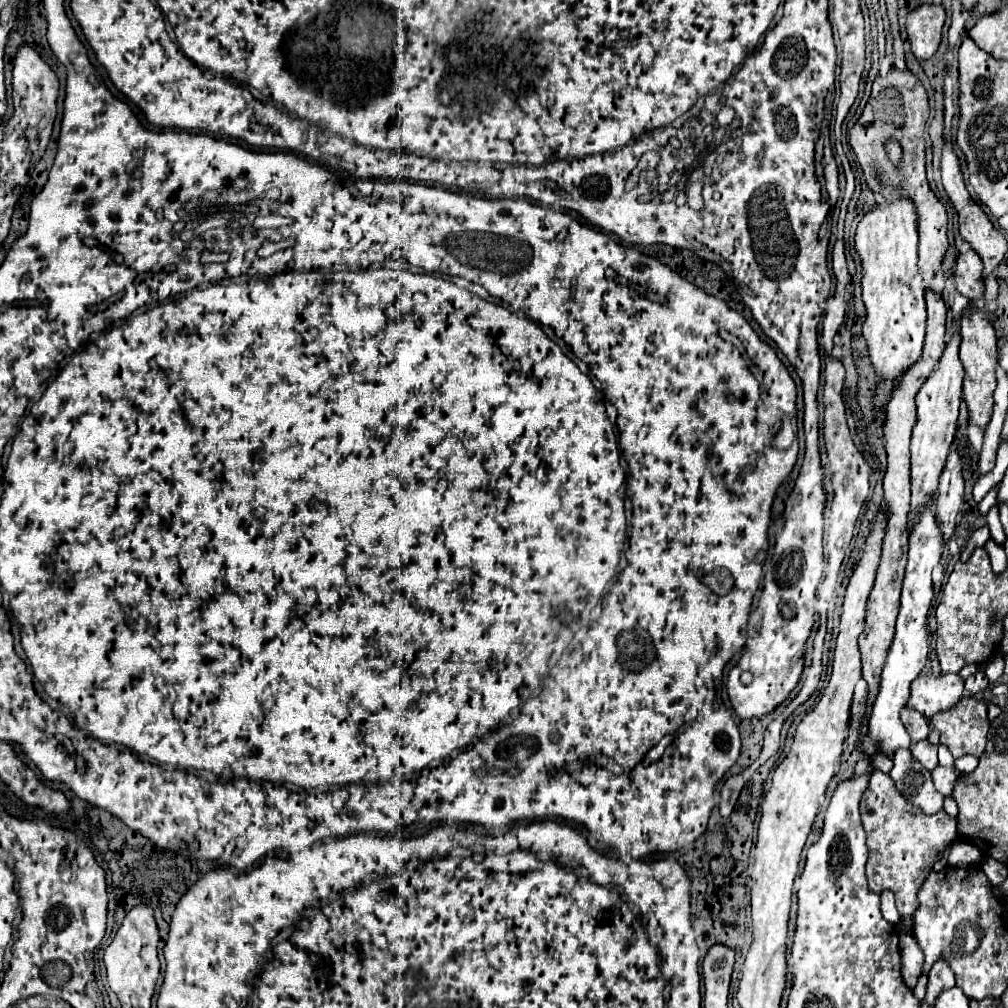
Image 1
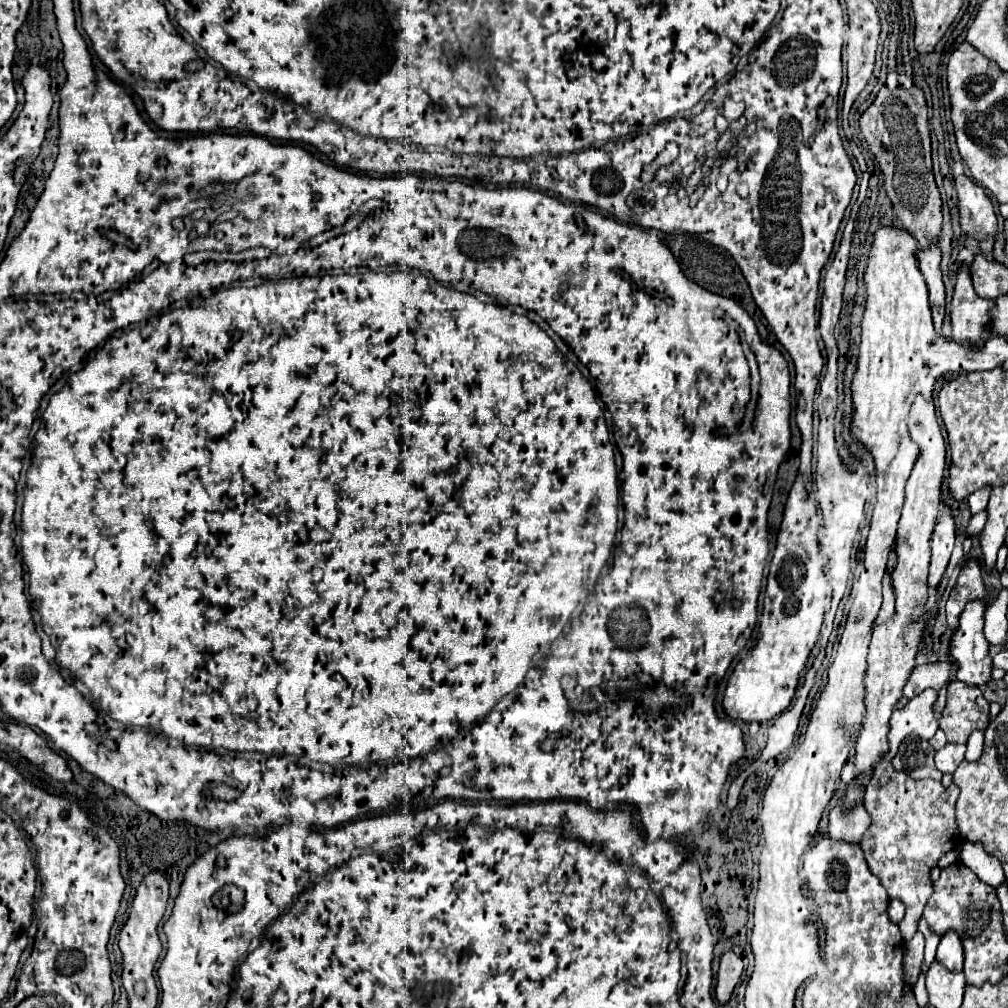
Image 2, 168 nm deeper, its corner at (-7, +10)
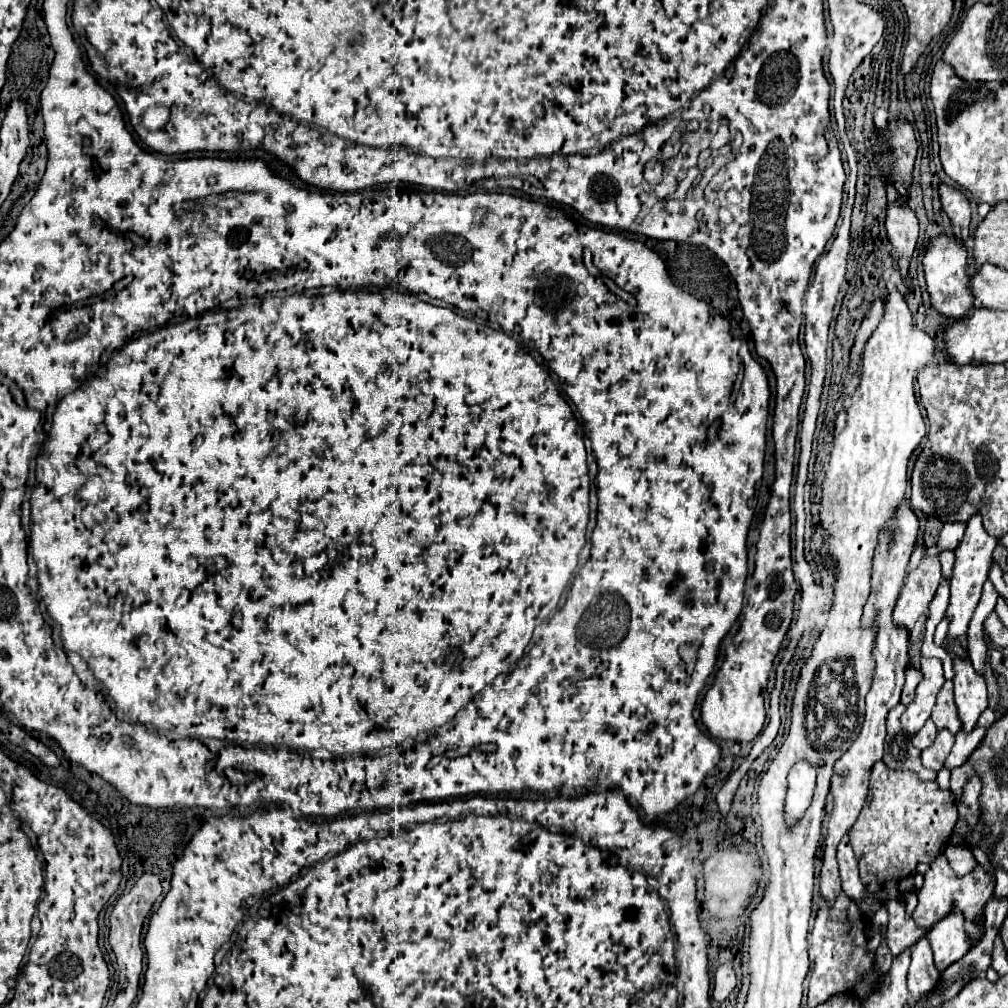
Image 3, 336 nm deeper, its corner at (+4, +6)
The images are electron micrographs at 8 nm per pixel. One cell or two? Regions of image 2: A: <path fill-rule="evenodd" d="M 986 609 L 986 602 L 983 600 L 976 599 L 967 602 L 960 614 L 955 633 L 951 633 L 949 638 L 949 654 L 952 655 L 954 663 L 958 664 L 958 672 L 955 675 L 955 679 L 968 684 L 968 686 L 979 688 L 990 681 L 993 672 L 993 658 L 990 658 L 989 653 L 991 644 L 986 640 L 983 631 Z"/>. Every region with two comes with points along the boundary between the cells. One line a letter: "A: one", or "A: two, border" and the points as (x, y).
A: one

